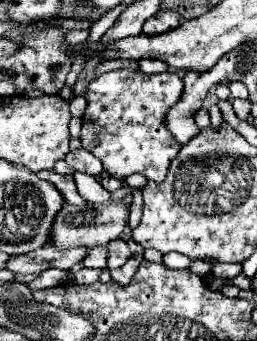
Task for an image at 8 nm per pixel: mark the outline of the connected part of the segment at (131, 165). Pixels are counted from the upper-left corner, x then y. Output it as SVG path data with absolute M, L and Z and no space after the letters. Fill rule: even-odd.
M113 70L109 74L97 76L89 88L87 88L87 110L83 114L83 130L79 140L83 142L83 148L89 150L93 156L97 156L103 162L105 172L111 176L125 180L125 176L133 172L141 172L145 178L163 182L167 168L171 160L177 156L181 146L173 140L173 136L163 126L165 112L181 98L183 92L183 80L175 72L161 72L161 74L143 74L143 72L129 72L129 70Z

